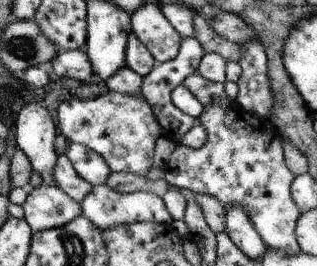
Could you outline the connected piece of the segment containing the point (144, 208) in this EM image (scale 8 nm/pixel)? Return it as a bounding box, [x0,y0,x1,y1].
[80,184,172,231]

